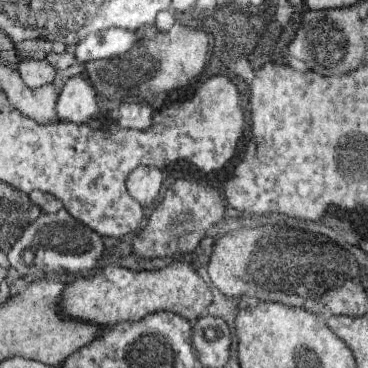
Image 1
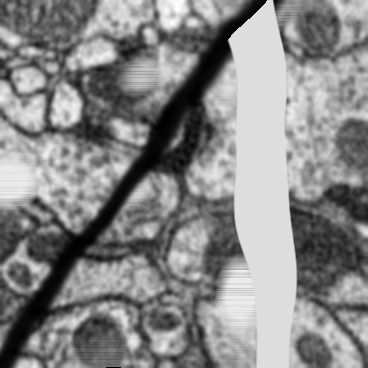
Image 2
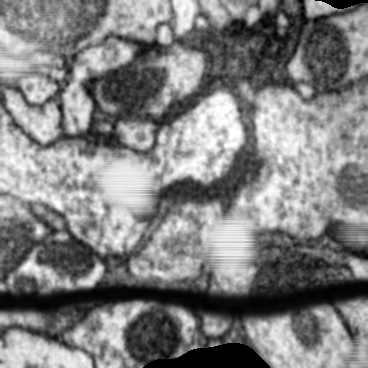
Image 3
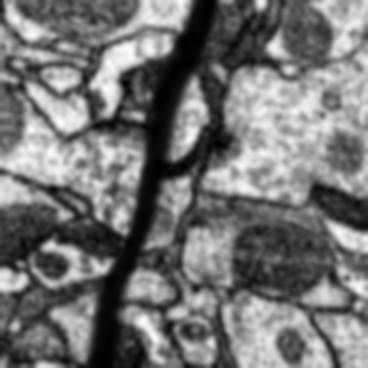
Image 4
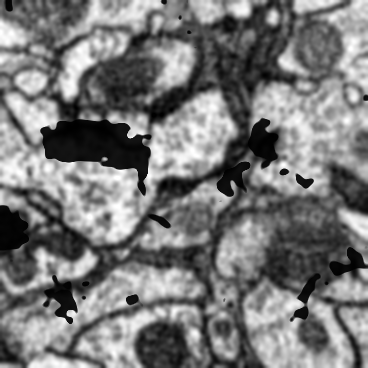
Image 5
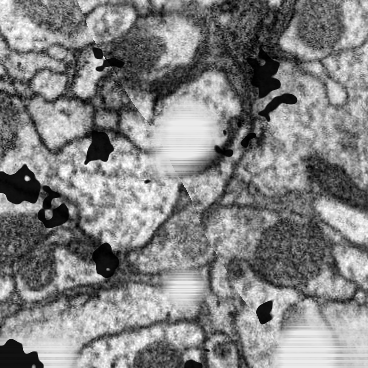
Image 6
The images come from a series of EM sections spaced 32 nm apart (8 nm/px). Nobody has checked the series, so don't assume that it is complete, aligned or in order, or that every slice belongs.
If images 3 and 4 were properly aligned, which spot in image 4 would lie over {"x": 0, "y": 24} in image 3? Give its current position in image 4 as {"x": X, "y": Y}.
{"x": 14, "y": 13}

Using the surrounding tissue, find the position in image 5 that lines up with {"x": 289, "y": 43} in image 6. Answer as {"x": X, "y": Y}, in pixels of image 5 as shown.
{"x": 287, "y": 64}

